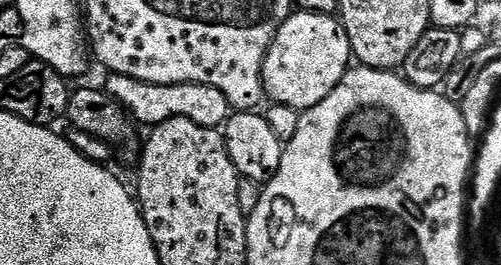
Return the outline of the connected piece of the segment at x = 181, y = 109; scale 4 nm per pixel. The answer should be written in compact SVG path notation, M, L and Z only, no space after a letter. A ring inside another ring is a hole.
M116 76L105 77L104 90L113 100L118 101L135 121L145 126L163 124L176 118L184 118L188 122L196 122L196 126L221 129L232 115L228 98L216 90L216 86L200 86L199 84L153 84L140 82L136 78Z

